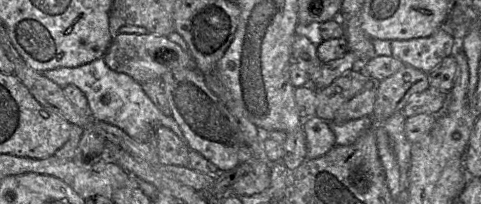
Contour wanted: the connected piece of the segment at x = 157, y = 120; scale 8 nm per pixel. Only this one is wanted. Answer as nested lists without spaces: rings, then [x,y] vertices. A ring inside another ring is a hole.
[[[102,58],[78,67],[57,68],[42,74],[61,88],[67,85],[79,88],[87,99],[88,113],[93,120],[114,125],[137,142],[150,143],[153,131],[158,126],[169,128],[185,142],[183,133],[175,119],[171,115],[163,114],[152,103],[143,91],[142,85],[126,74],[111,70]],[[104,95],[110,96],[108,104],[102,103],[101,98]]]

